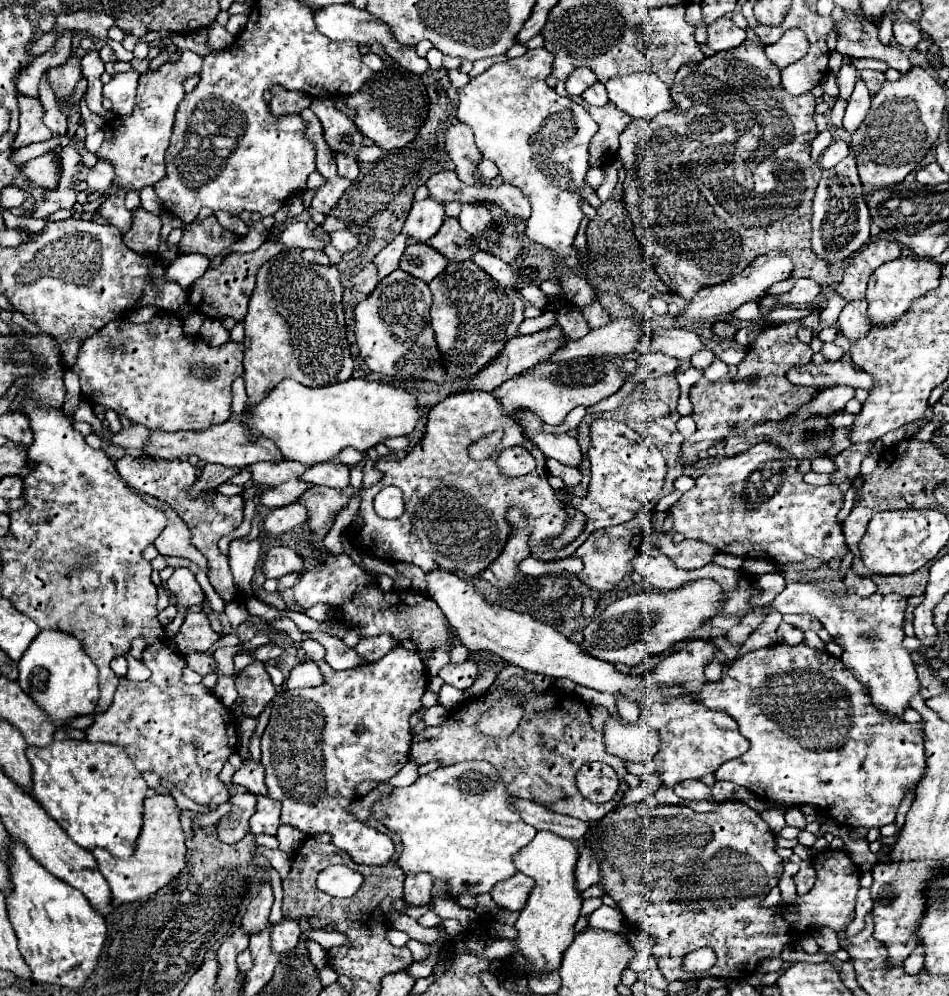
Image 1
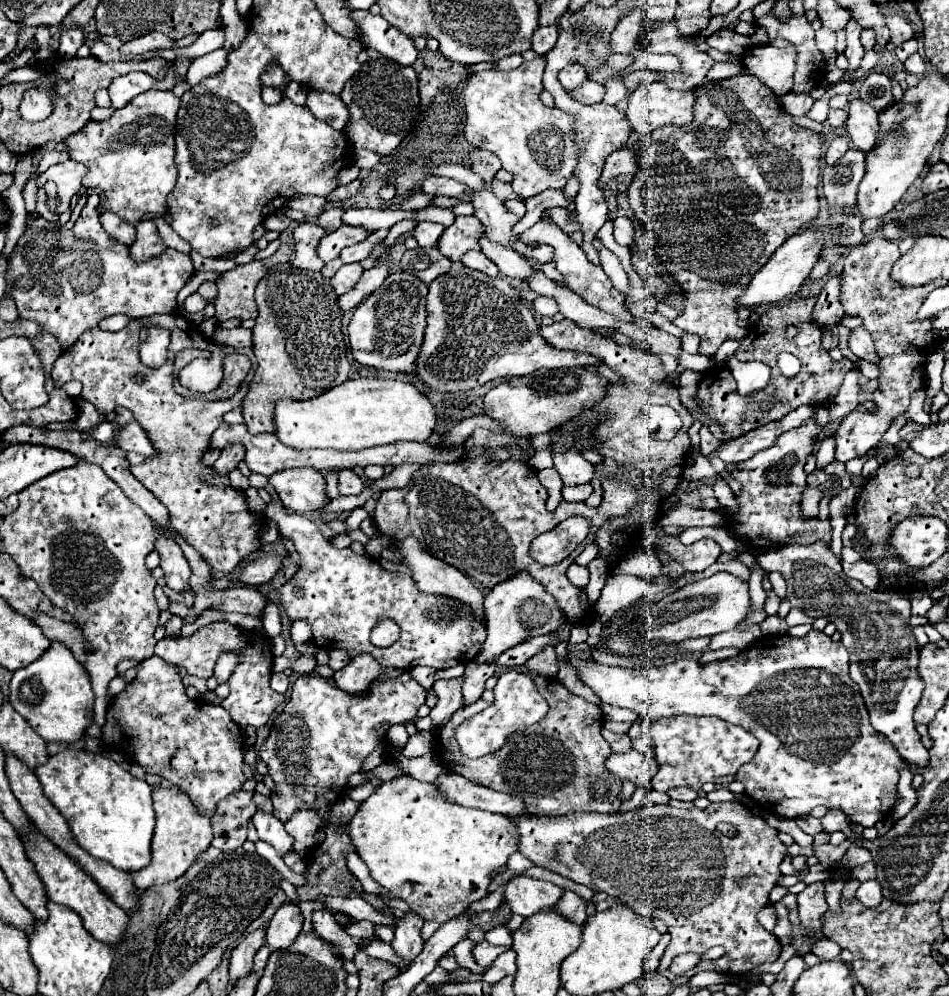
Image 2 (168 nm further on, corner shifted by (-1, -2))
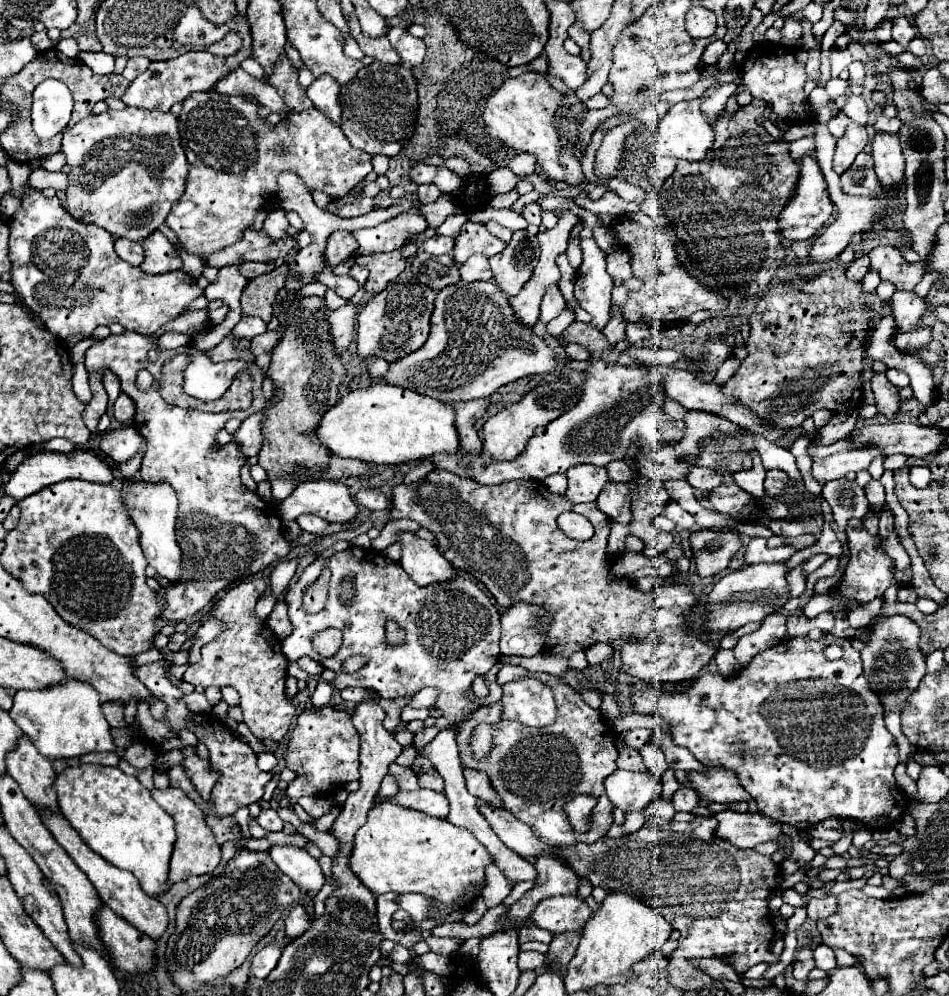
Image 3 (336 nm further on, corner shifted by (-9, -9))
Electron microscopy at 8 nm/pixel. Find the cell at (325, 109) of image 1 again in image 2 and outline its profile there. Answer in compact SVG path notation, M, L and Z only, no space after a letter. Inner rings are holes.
M309 91L307 95L307 107L311 113L319 119L325 121L327 125L335 129L343 129L345 121L349 119L349 111L341 97L331 95L331 93L319 93L319 91Z

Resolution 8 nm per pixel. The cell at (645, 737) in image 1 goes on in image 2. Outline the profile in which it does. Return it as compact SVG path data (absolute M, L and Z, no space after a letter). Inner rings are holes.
M631 747L627 753L611 753L605 767L623 781L651 787L653 775L657 773L657 759L649 759L639 749Z

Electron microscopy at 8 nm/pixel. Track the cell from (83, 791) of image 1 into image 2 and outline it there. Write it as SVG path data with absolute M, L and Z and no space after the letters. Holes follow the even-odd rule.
M63 751L35 769L43 793L71 827L81 849L123 871L139 871L151 861L151 837L155 811L151 807L151 785L133 777L119 763L101 753Z

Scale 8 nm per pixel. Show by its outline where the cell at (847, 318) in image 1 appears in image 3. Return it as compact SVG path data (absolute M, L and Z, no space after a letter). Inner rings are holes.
M873 374L871 384L873 384L877 410L881 414L885 414L889 420L893 420L901 408L901 398L899 398L897 386L893 386L885 374Z

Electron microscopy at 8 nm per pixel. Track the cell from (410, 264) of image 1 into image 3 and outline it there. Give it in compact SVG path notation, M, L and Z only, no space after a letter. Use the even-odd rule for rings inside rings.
M419 252L411 260L411 270L421 284L431 286L437 292L461 280L459 266L451 256L433 256L427 252Z

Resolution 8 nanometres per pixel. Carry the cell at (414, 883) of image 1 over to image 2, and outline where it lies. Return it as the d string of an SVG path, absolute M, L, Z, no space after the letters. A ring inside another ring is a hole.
M417 911L405 913L401 919L397 919L395 927L395 939L391 941L391 947L409 963L415 955L419 955L423 947L423 937L421 937L421 927L425 919L417 915Z

